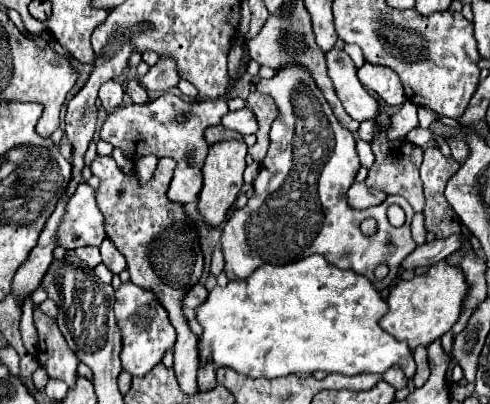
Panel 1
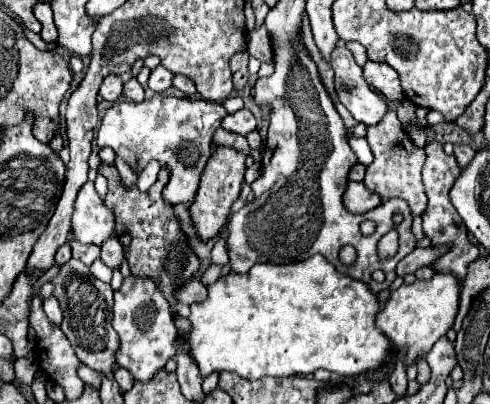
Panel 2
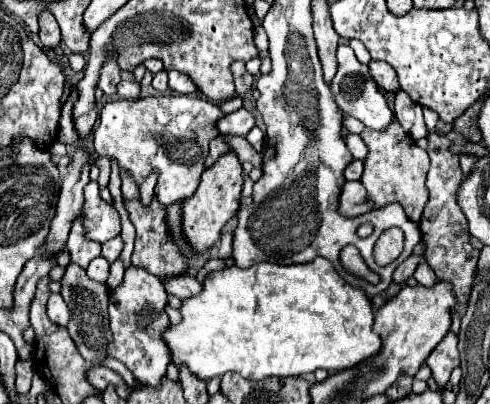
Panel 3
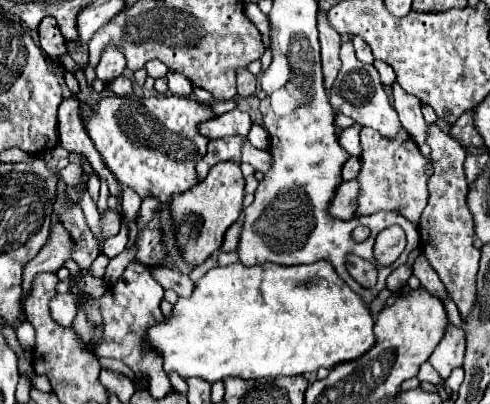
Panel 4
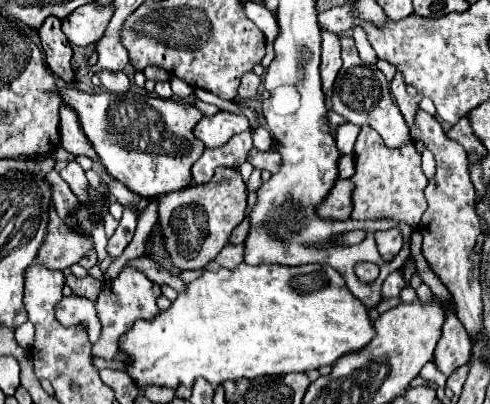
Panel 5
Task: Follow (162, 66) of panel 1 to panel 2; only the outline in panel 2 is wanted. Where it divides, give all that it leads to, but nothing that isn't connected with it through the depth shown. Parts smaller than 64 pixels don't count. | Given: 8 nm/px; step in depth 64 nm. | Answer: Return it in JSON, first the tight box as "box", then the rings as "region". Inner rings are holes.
{"box":[148,66,172,92],"region":[[[158,66],[152,70],[150,80],[148,80],[148,88],[152,88],[154,92],[164,92],[172,86],[172,72],[166,70],[164,66]]]}

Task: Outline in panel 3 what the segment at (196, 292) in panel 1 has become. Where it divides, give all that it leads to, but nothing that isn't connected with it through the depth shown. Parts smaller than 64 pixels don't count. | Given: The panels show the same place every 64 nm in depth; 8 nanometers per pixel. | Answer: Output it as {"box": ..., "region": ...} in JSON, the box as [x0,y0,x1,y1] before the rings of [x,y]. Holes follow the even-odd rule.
{"box":[162,274,200,300],"region":[[[184,274],[184,276],[172,276],[172,280],[162,280],[164,288],[168,294],[174,294],[176,298],[184,300],[184,298],[190,298],[194,296],[196,292],[200,292],[200,282],[196,282],[196,278]]]}

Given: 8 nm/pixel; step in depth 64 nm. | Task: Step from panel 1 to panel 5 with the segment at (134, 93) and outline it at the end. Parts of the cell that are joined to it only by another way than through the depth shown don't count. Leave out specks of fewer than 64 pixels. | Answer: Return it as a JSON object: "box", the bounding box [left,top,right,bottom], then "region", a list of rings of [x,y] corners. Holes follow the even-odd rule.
{"box":[96,70,130,92],"region":[[[104,70],[104,72],[96,72],[96,76],[100,78],[102,86],[106,90],[110,90],[110,92],[126,92],[128,86],[130,86],[130,80],[126,78],[124,72],[108,72],[108,70]]]}

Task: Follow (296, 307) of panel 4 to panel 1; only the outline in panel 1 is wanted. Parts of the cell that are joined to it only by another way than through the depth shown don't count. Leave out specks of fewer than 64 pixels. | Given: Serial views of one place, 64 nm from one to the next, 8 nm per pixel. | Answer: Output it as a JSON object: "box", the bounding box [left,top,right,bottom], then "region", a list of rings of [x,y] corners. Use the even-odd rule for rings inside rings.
{"box":[196,254,416,380],"region":[[[312,254],[286,266],[262,264],[244,280],[230,280],[224,288],[212,288],[208,300],[196,308],[196,320],[204,328],[198,338],[200,362],[208,364],[210,358],[212,364],[234,368],[238,374],[250,378],[312,374],[316,370],[324,370],[328,374],[338,372],[344,376],[362,372],[382,374],[390,366],[398,364],[406,378],[412,380],[416,366],[408,344],[396,342],[378,326],[378,320],[386,314],[386,310],[386,302],[364,276],[356,276],[352,270],[338,270],[320,254]]]}

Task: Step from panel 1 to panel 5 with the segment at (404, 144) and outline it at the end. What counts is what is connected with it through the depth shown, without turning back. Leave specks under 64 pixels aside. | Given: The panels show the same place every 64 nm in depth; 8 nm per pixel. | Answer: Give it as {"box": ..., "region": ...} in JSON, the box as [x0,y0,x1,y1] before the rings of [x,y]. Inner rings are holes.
{"box":[350,126,426,228],"region":[[[362,126],[358,140],[354,144],[354,176],[350,178],[354,184],[352,190],[352,218],[354,220],[404,220],[412,228],[420,224],[420,218],[426,210],[426,176],[420,168],[420,154],[414,144],[402,148],[388,148],[384,140],[372,132],[372,128]]]}

